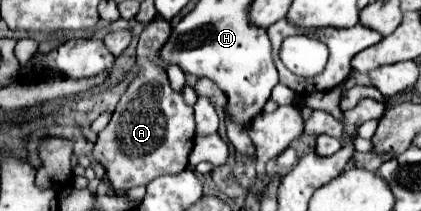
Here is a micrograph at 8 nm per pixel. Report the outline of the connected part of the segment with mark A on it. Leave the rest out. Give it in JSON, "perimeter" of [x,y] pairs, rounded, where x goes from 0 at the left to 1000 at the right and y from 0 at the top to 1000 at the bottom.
{"perimeter":[[[385,81],[366,90],[333,156],[323,223],[328,365],[318,365],[318,384],[299,412],[252,611],[233,630],[219,735],[252,791],[261,877],[276,905],[352,877],[371,839],[428,820],[447,782],[466,621],[461,526],[437,479],[437,460],[404,412],[394,327],[380,318],[380,242],[404,156],[409,128]]]}

